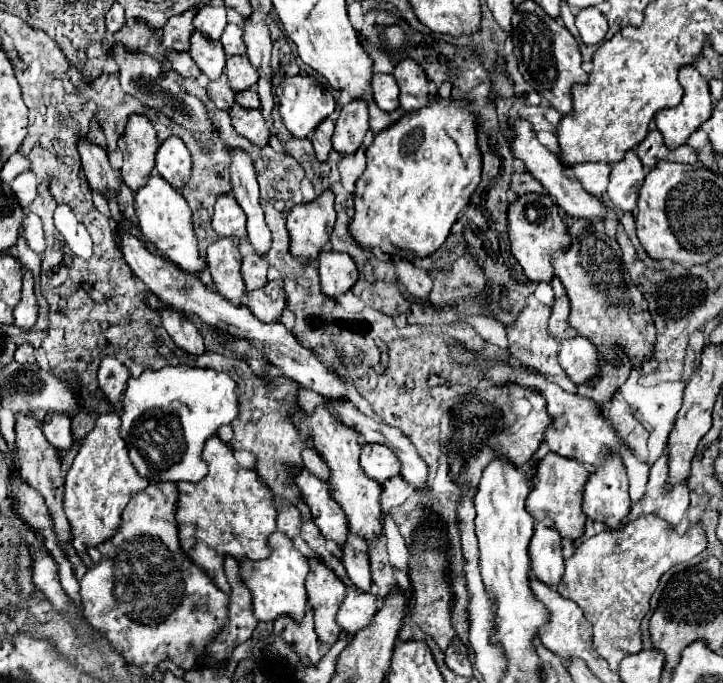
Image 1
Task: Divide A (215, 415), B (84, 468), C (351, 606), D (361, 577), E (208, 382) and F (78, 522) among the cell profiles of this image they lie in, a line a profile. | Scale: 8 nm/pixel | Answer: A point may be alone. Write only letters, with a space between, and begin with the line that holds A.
A E
B F
C
D

